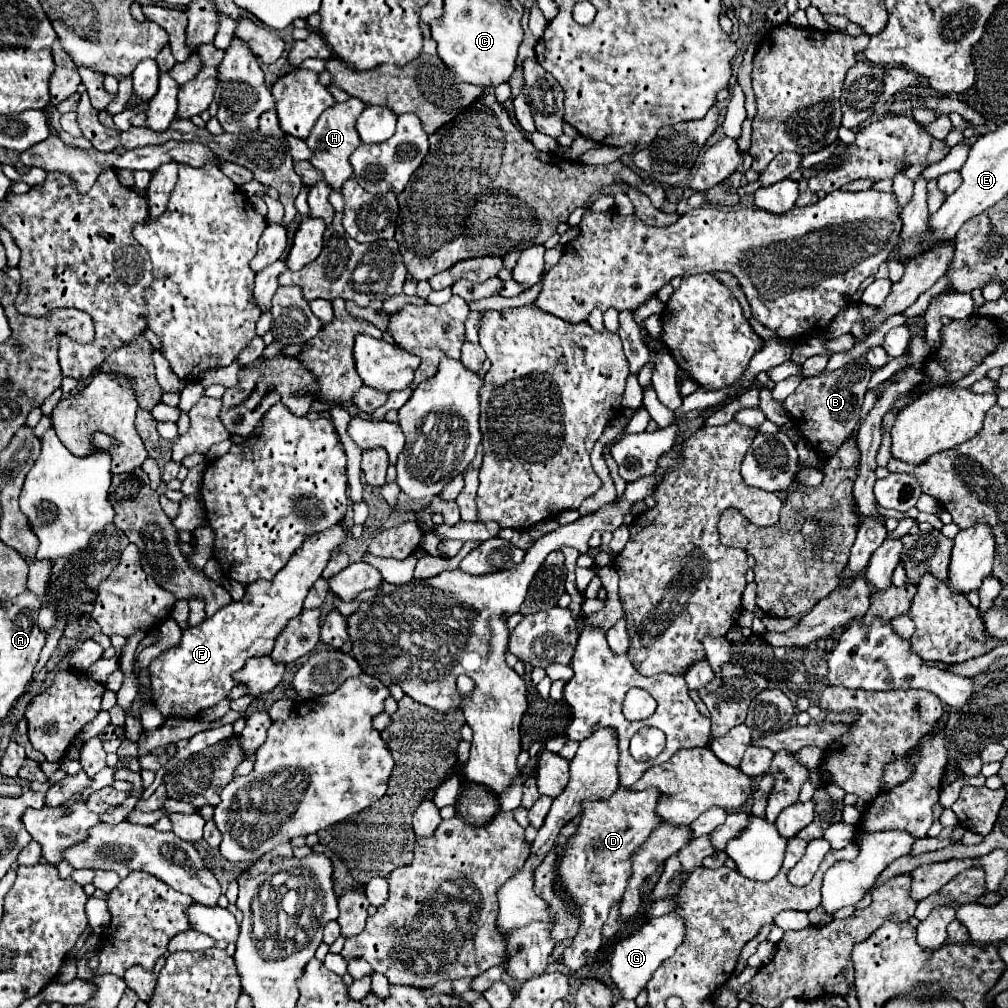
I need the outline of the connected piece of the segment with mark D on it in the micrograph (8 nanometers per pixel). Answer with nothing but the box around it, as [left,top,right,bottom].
[558,787,662,971]

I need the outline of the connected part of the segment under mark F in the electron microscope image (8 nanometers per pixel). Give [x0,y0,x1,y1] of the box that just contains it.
[148,521,348,719]

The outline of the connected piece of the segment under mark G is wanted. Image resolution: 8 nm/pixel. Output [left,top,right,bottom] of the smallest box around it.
[610,913,684,999]

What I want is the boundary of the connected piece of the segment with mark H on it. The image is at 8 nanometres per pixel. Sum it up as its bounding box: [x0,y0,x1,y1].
[306,97,366,191]

